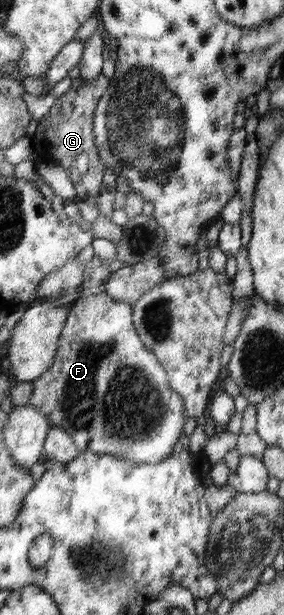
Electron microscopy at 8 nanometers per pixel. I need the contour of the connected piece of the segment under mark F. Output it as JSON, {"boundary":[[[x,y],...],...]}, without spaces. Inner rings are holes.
{"boundary":[[[104,290],[73,303],[52,367],[31,381],[33,393],[28,405],[44,413],[52,425],[69,433],[80,452],[112,454],[138,464],[156,464],[170,457],[186,419],[183,399],[168,385],[168,379],[159,358],[146,347],[134,329],[134,307],[115,301]]]}

